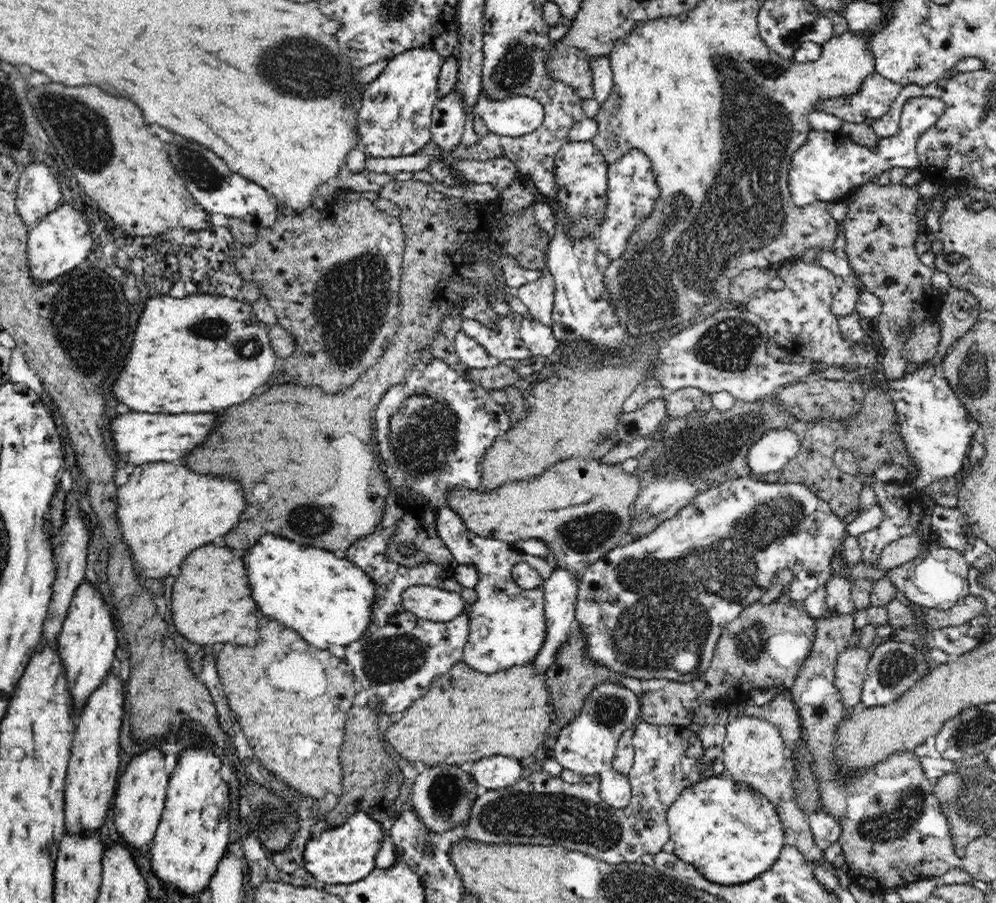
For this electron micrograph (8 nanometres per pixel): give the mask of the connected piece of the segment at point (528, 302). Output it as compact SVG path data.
M545 274L534 282L518 287L515 294L528 307L531 316L542 325L552 326L555 280Z

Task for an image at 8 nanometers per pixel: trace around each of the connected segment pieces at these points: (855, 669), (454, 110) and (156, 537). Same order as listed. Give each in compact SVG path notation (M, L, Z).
M848 644L837 658L834 684L846 708L860 707L867 664L871 660L870 652L866 649Z
M454 89L439 98L432 111L432 142L446 151L458 143L466 126L466 116L461 102L457 100Z
M182 462L136 465L117 493L115 513L122 540L135 568L146 579L168 576L172 568L182 566L192 550L218 536L226 536L234 528L234 522L238 522L238 514L242 514L242 490L238 490L238 482L212 478L212 474L196 474Z

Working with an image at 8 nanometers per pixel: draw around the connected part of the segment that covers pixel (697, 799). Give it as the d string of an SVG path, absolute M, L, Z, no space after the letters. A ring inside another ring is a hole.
M727 773L690 785L667 810L670 839L674 842L673 854L687 865L694 866L700 877L720 886L742 885L754 881L780 859L784 831L778 818L774 804L762 796L762 793L750 788L750 785L734 780Z

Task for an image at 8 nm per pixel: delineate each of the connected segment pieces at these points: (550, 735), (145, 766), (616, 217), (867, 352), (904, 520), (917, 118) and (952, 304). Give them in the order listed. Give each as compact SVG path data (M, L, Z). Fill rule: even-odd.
M576 628L575 632L569 634L569 644L566 644L566 646L562 648L561 654L556 658L556 662L554 662L554 665L551 666L550 670L546 672L546 678L548 678L548 684L546 684L546 686L550 686L547 690L547 694L550 694L547 704L550 704L553 717L550 720L551 724L548 726L546 734L543 735L543 740L547 743L545 752L543 753L544 755L547 755L547 750L553 742L556 732L561 728L564 728L576 717L581 710L583 703L586 701L587 696L590 695L590 692L594 690L598 683L610 679L610 681L620 683L620 685L623 685L624 687L636 687L640 695L646 693L639 688L636 679L628 678L620 673L614 674L612 670L609 670L602 665L591 664L588 662L584 657L584 650L580 649L582 646L583 634L581 634L579 628Z
M150 746L146 751L132 757L124 768L115 790L114 824L128 846L140 848L151 842L159 825L166 802L169 781L164 769L164 756L158 748Z
M630 149L609 166L608 206L605 220L596 234L598 251L609 259L622 256L623 244L640 219L643 219L654 206L658 188L655 186L654 173L646 155L638 149Z
M797 259L779 268L777 277L782 279L781 290L759 291L743 304L746 310L766 321L770 332L766 339L775 340L790 355L798 354L827 366L842 366L849 372L858 372L860 377L876 372L876 350L862 341L856 343L842 337L838 319L830 309L839 289L835 274L820 264Z
M868 475L867 478L863 479L863 484L869 484L872 490L875 492L875 497L878 505L882 509L884 516L882 516L882 522L871 531L862 533L857 539L859 547L862 549L862 561L868 564L875 564L879 557L880 551L887 547L890 543L895 540L910 536L912 532L916 532L918 524L921 521L920 513L921 508L921 493L914 492L914 489L907 486L907 482L903 484L890 481L884 483L878 481L874 476Z
M932 96L908 98L902 106L897 132L888 138L878 138L875 145L856 143L841 132L809 129L805 143L797 148L789 170L789 191L792 202L799 208L822 202L844 202L862 185L868 184L886 171L903 166L910 169L918 167L916 140L945 111L945 102Z
M954 288L943 297L936 320L940 329L940 346L934 358L927 362L934 366L934 370L942 378L945 378L942 361L948 348L954 343L954 338L960 338L965 332L972 330L980 314L977 298L967 290Z

